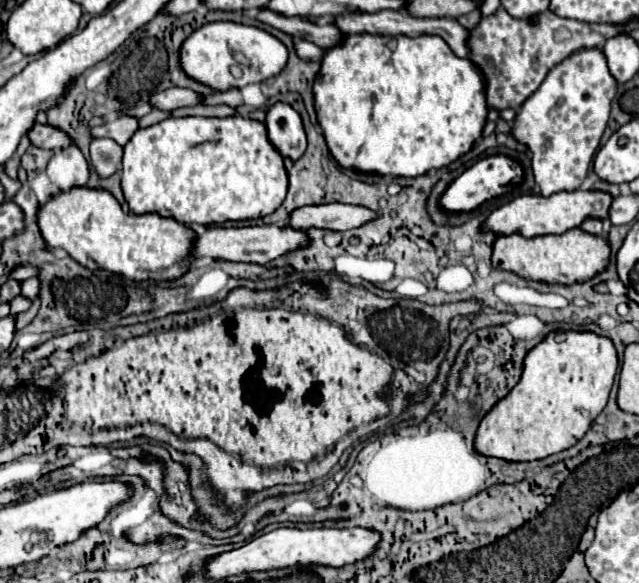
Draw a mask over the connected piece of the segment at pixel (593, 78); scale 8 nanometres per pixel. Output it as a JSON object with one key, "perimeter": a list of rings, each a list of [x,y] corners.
{"perimeter":[[[582,48],[580,52],[572,52],[572,56],[566,56],[560,64],[556,64],[556,68],[548,72],[540,88],[532,96],[528,96],[528,100],[524,100],[520,112],[514,118],[512,136],[532,152],[532,170],[542,190],[542,196],[580,188],[582,180],[586,178],[588,166],[594,158],[594,152],[600,144],[600,138],[606,130],[610,118],[610,104],[616,98],[616,94],[618,84],[606,66],[604,52],[598,48]]]}

